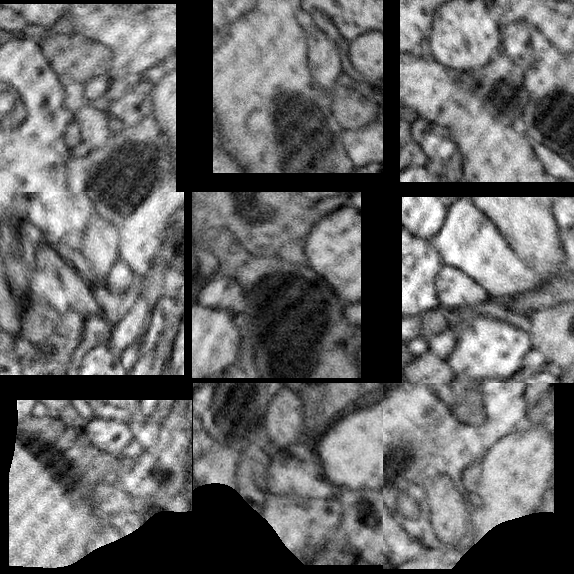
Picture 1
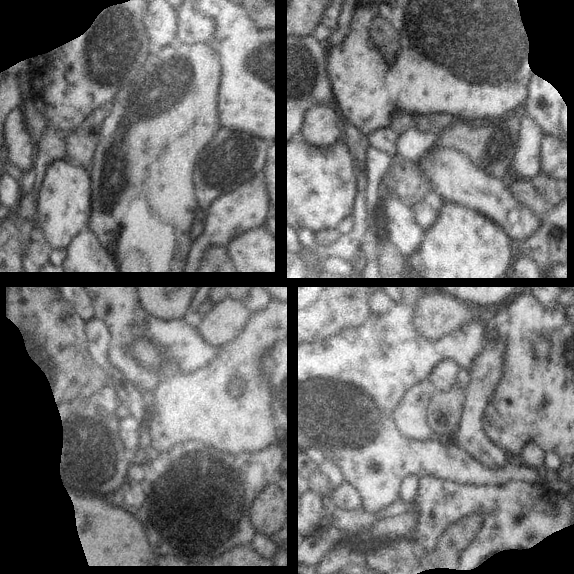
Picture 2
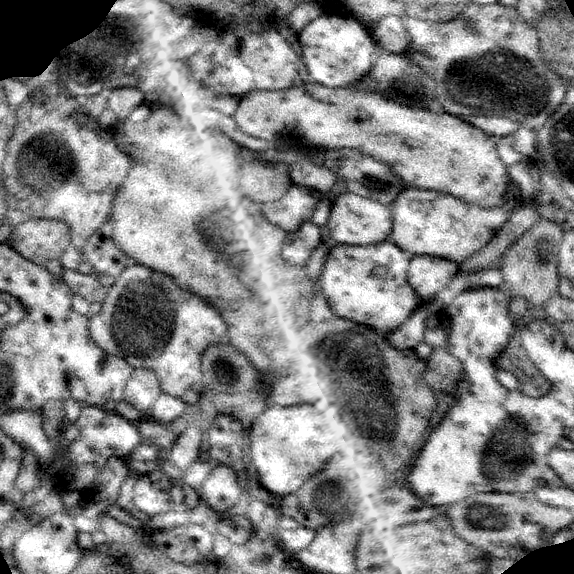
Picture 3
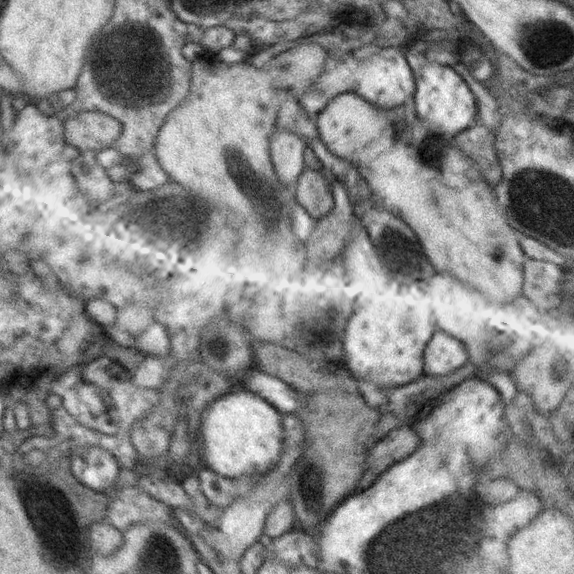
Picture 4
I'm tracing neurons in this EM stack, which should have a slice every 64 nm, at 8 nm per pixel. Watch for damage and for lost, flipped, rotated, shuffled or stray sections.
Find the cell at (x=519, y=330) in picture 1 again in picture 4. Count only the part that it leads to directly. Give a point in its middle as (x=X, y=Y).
(x=412, y=536)

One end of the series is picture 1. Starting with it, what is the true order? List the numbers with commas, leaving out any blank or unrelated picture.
1, 3, 4, 2

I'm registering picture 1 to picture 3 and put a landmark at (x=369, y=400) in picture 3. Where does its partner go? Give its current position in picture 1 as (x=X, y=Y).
(x=289, y=347)

